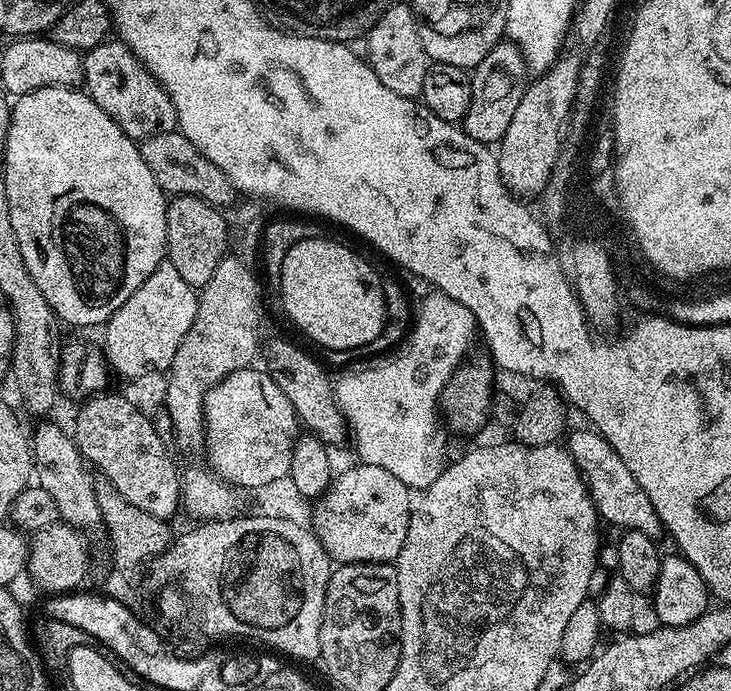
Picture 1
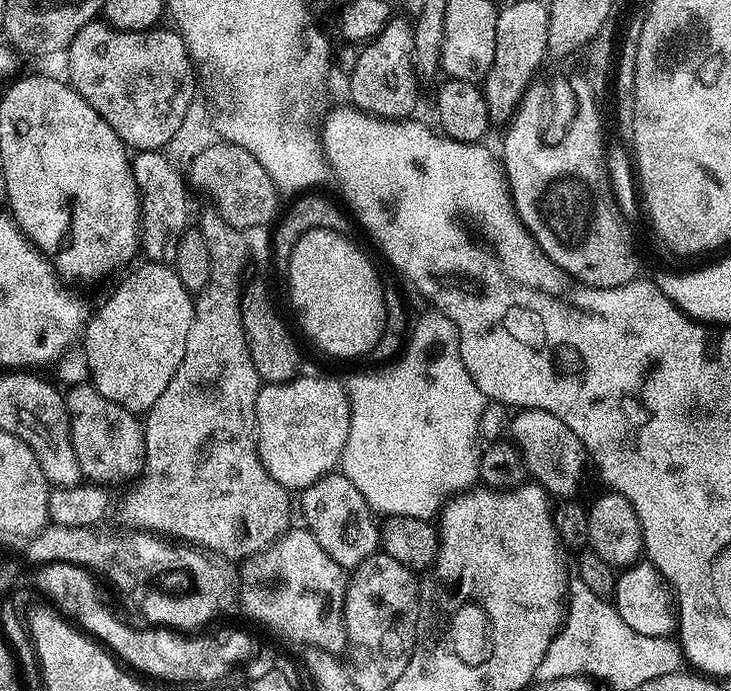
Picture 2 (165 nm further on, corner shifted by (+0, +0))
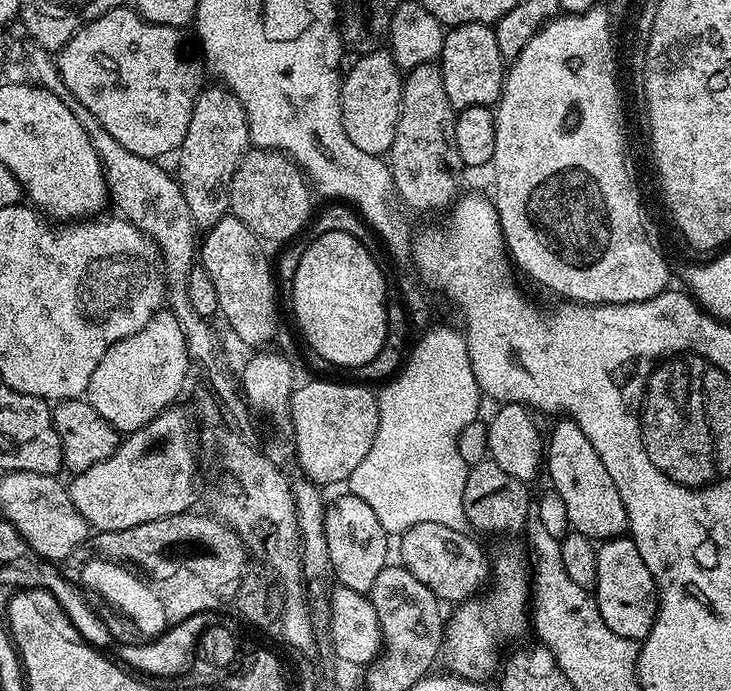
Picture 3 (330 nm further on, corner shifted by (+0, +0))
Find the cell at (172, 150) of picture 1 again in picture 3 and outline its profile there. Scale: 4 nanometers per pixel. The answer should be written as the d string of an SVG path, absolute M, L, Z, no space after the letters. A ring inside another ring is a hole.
M256 150L245 156L236 169L228 191L228 206L231 215L249 226L261 240L285 243L309 225L314 214L312 196L311 183L287 156L271 150Z

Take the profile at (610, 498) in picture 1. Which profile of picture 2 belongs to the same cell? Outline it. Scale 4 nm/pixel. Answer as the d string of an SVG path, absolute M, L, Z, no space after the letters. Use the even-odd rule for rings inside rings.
M537 408L517 411L510 420L510 436L523 453L524 465L533 481L539 482L553 497L572 498L577 495L575 492L584 480L584 463L587 465L590 457L578 434L574 434L562 418Z

